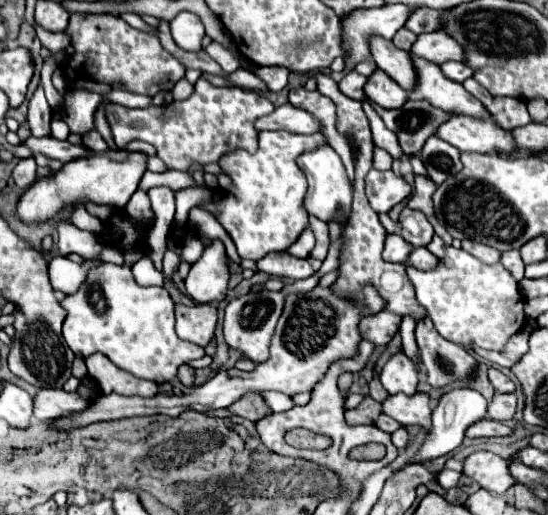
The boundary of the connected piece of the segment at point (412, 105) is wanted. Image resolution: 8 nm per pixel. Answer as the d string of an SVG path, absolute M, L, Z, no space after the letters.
M408 99L400 109L384 109L374 101L370 101L370 105L384 119L386 127L396 133L404 155L418 155L426 139L434 135L434 129L450 117L450 113L434 109L426 101Z

